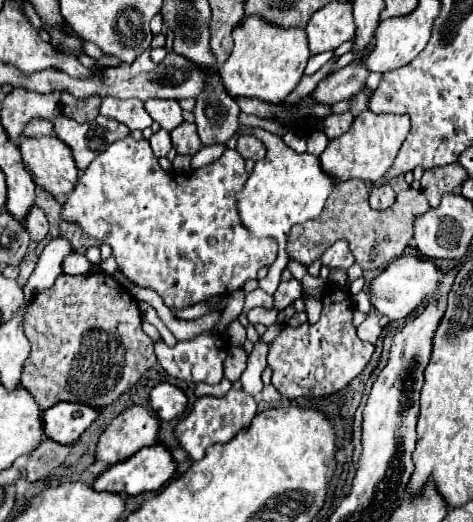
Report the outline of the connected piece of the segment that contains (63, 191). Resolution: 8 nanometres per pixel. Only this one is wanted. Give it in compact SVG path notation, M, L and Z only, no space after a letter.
M56 136L24 138L20 144L22 162L34 176L34 182L42 186L50 196L62 198L74 192L80 178L80 170L74 164L70 148Z

